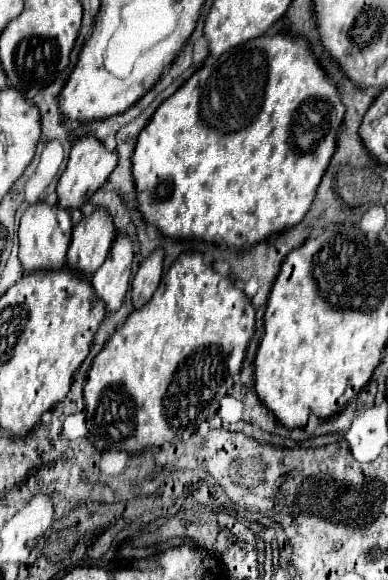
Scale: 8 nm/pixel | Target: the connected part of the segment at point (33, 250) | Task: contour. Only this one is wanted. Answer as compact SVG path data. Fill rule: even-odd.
M38 201L30 205L22 219L20 219L20 229L18 229L18 239L20 239L20 263L26 273L36 271L36 269L46 269L46 267L62 267L66 263L66 249L70 245L70 235L72 233L72 221L68 209L60 207L58 203L50 205L46 201Z

